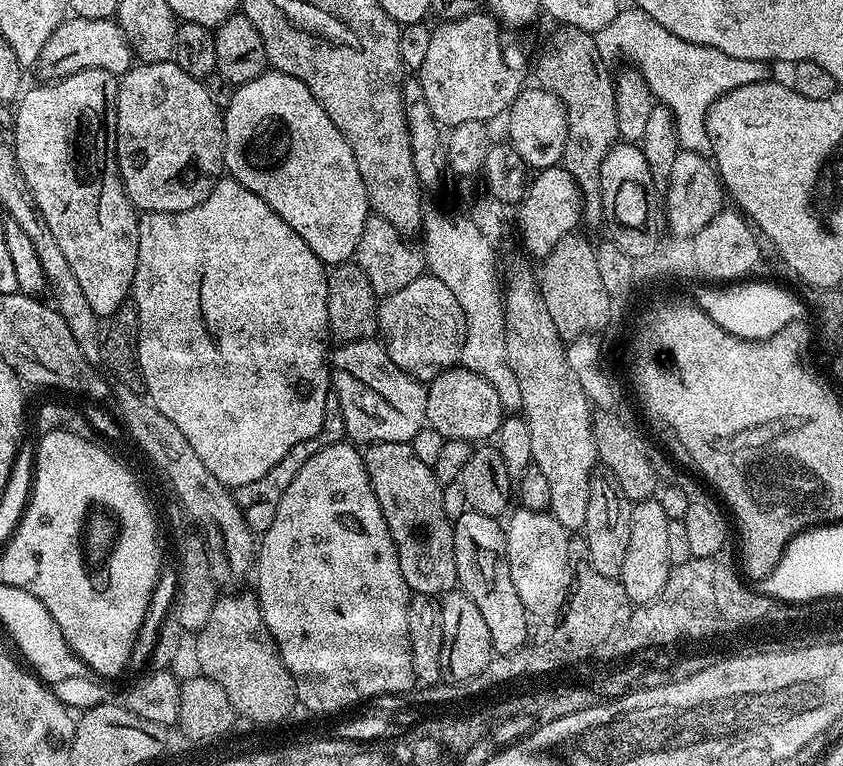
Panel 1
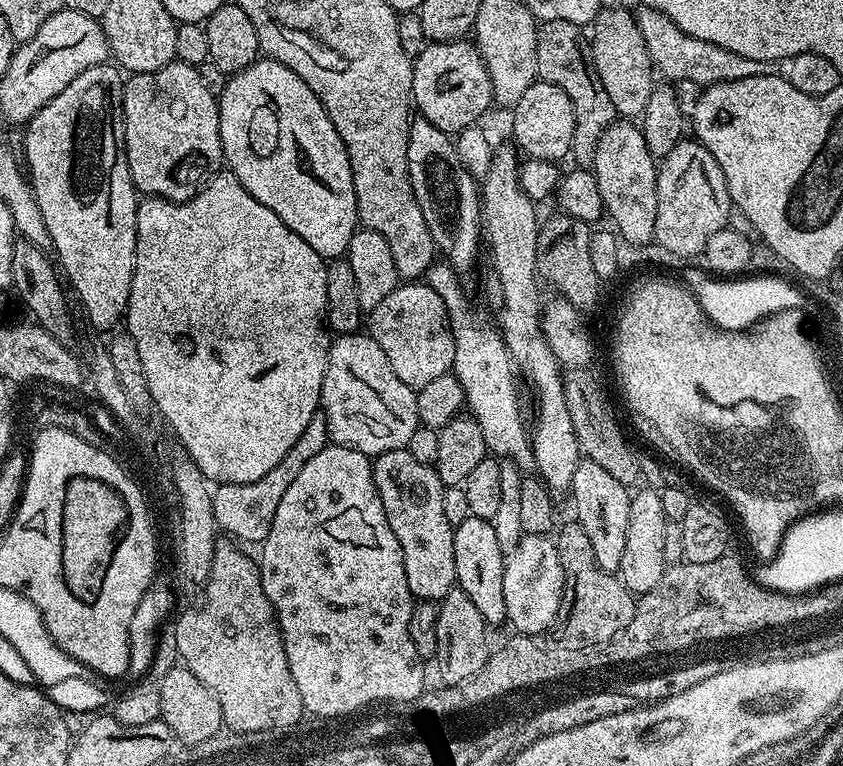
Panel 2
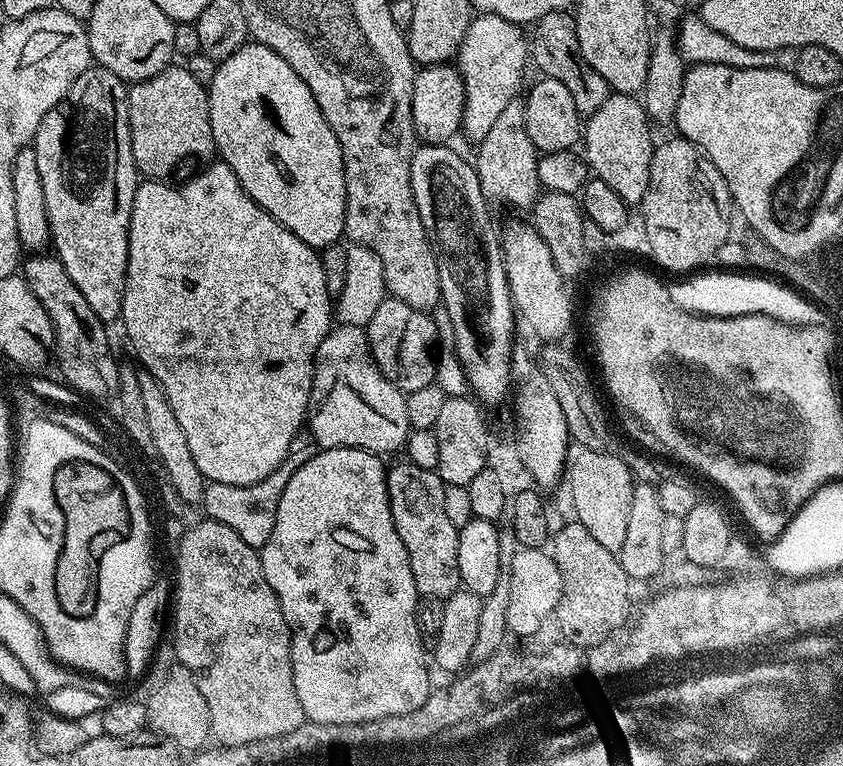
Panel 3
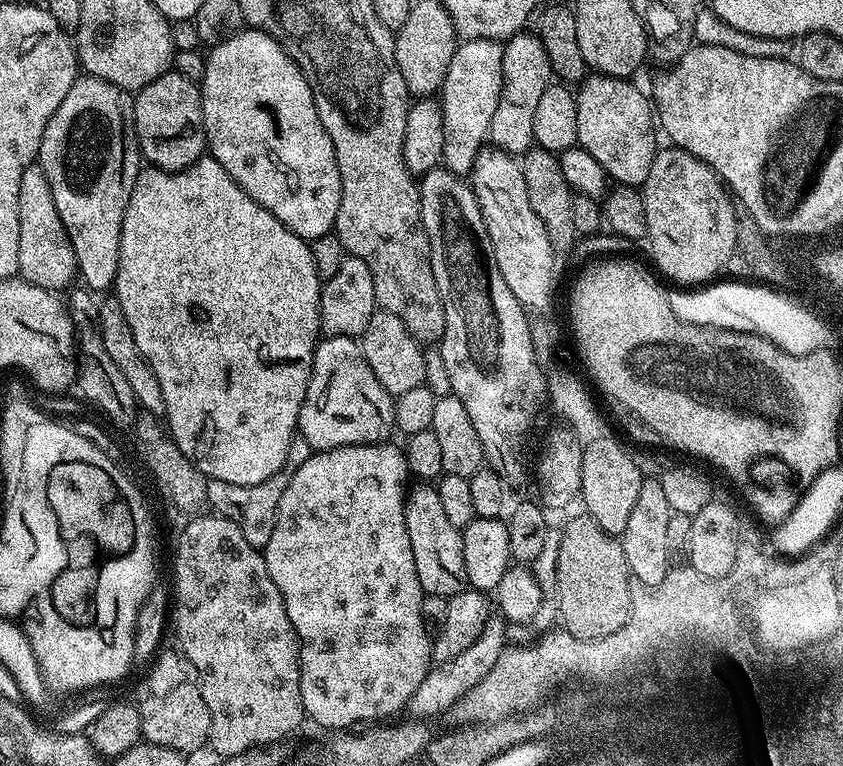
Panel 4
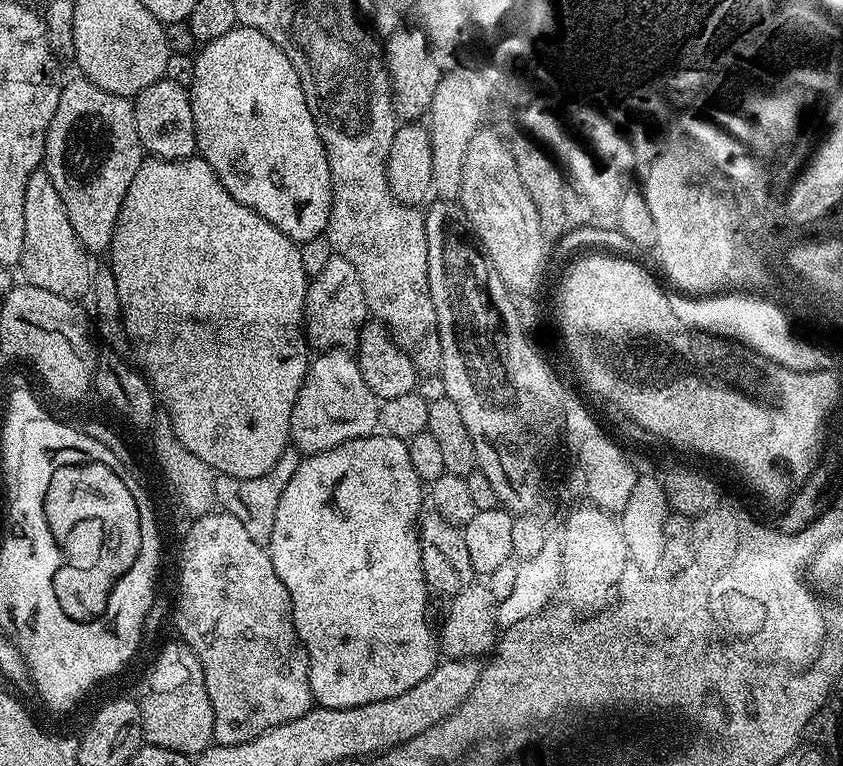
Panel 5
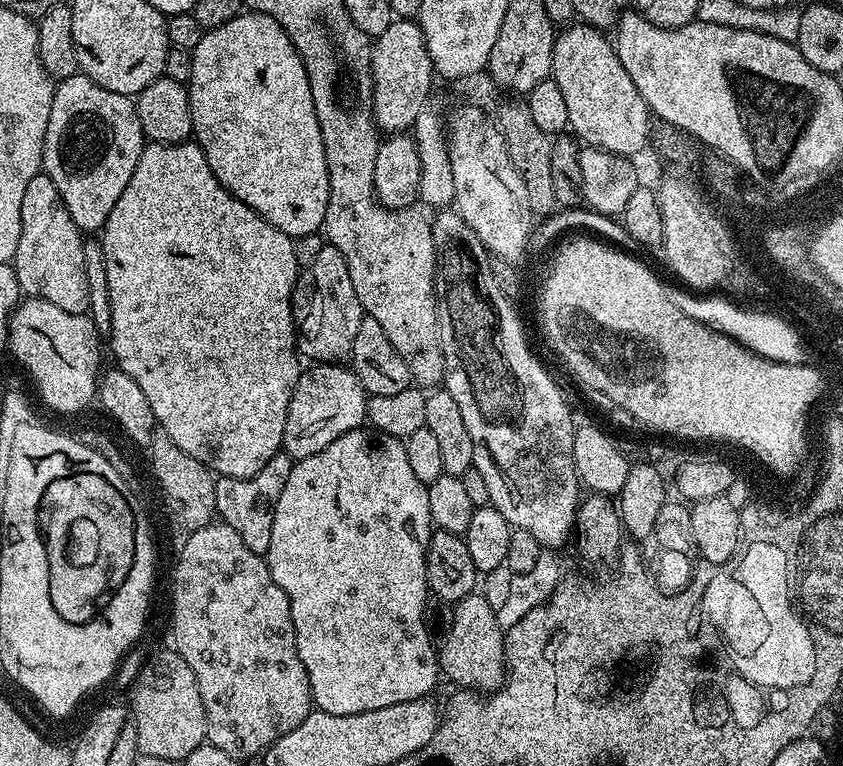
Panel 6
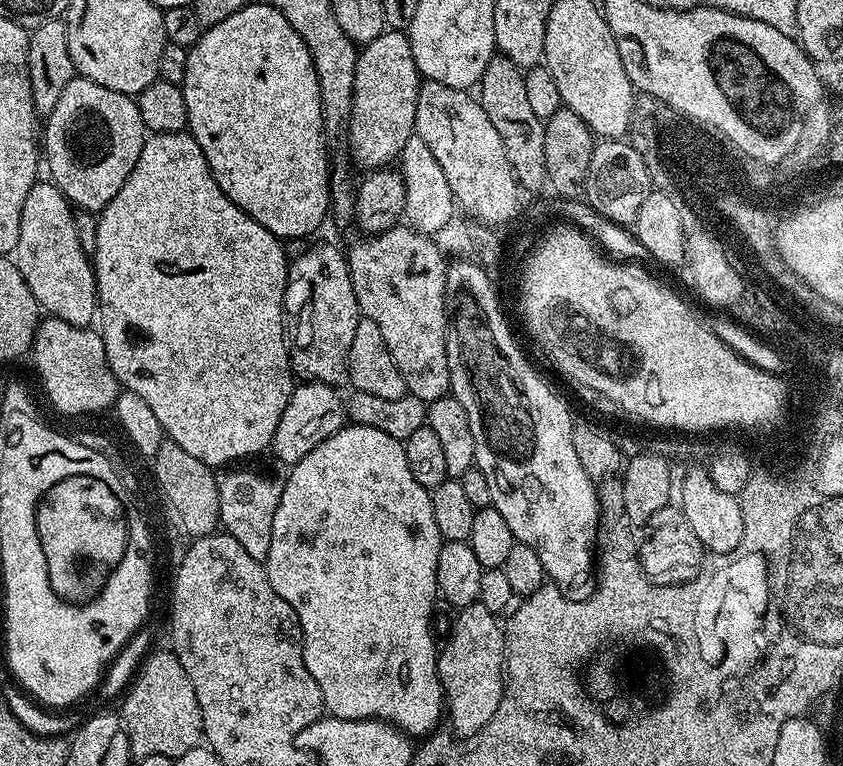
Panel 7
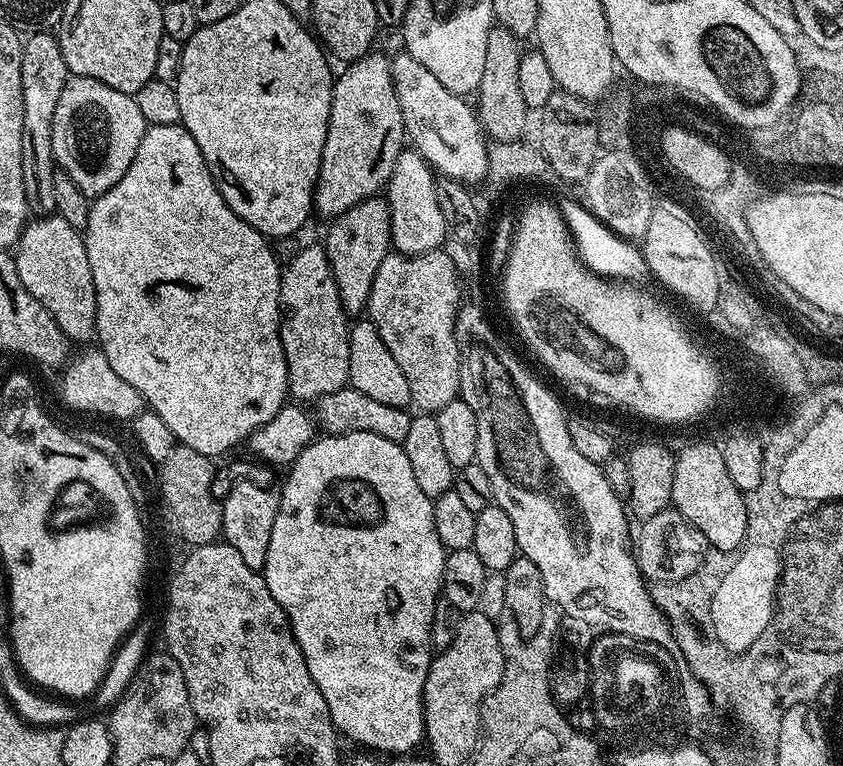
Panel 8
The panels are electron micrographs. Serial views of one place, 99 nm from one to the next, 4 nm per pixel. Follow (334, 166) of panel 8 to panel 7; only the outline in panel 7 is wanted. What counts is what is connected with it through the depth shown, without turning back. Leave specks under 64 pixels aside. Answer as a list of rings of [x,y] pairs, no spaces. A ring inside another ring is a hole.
[[[385,30],[378,38],[359,49],[354,70],[354,86],[352,102],[348,110],[346,137],[348,136],[348,152],[352,160],[363,170],[387,168],[399,157],[402,146],[416,130],[416,111],[418,110],[418,90],[422,77],[414,62],[414,50],[410,46],[407,35],[400,30]]]

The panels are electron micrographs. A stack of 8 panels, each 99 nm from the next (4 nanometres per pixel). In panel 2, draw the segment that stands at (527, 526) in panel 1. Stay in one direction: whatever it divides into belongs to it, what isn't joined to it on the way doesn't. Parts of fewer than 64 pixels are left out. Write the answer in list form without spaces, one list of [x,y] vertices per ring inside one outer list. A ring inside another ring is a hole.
[[[524,534],[517,549],[506,556],[502,595],[506,598],[506,620],[513,624],[517,633],[529,636],[536,634],[555,615],[560,597],[560,569],[562,558],[558,558],[555,539],[551,535],[530,536]]]

